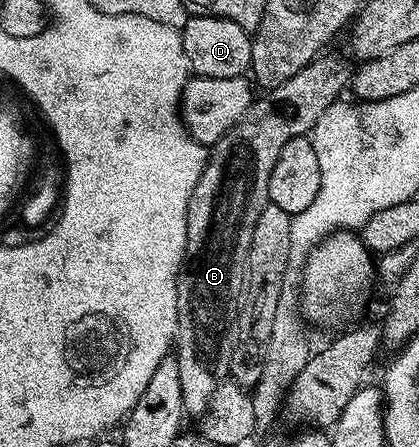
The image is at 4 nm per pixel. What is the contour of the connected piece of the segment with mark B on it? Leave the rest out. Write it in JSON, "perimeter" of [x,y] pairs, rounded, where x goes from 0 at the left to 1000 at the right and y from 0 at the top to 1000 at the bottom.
{"perimeter":[[[780,119],[761,121],[759,130],[747,132],[735,148],[716,154],[716,163],[706,163],[706,172],[687,172],[687,181],[678,181],[678,190],[666,195],[642,197],[640,208],[628,217],[609,219],[604,235],[592,244],[592,253],[575,266],[556,289],[535,306],[525,306],[520,320],[508,322],[506,336],[499,340],[492,376],[477,387],[477,405],[468,405],[468,423],[458,423],[458,441],[449,450],[449,485],[444,488],[444,575],[434,584],[434,602],[425,609],[425,671],[420,673],[420,691],[425,694],[425,745],[420,752],[420,801],[430,817],[430,870],[434,872],[434,915],[446,931],[465,928],[480,933],[489,928],[494,915],[501,913],[501,902],[511,895],[516,870],[535,855],[549,837],[549,810],[554,808],[554,763],[558,761],[558,729],[563,727],[563,709],[568,691],[578,676],[582,658],[582,635],[587,631],[587,586],[592,584],[592,566],[601,548],[601,512],[611,512],[611,492],[621,488],[621,468],[630,468],[637,454],[644,452],[644,434],[640,432],[640,405],[649,396],[649,376],[659,371],[659,351],[668,351],[668,333],[678,333],[678,324],[687,324],[687,315],[697,315],[718,302],[737,304],[749,291],[754,271],[764,271],[764,262],[773,253],[773,244],[783,244],[783,235],[809,228],[819,219],[816,201],[823,206],[835,190],[835,172],[840,166],[840,141],[833,130],[814,132],[807,123],[778,123]]]}

